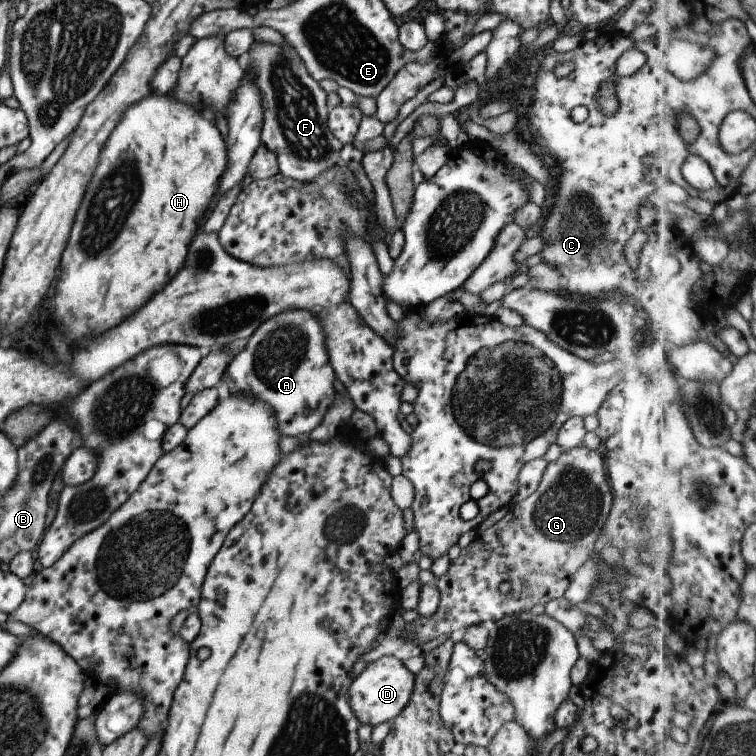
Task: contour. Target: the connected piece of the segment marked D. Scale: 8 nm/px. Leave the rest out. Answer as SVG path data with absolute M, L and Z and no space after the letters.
M382 656L368 663L349 685L349 706L361 725L372 727L391 722L408 705L413 694L415 676L394 656Z

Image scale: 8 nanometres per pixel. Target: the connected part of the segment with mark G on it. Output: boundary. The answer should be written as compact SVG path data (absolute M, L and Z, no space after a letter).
M579 445L566 450L556 461L548 463L538 489L525 500L512 505L508 510L508 514L506 514L500 522L494 524L494 526L482 532L482 534L478 534L477 538L468 547L462 548L460 556L451 562L448 572L437 582L437 588L439 589L439 606L434 614L430 617L422 617L419 615L414 622L410 622L410 624L405 623L404 629L401 631L401 636L413 644L425 644L442 636L449 637L452 632L456 632L456 630L462 630L462 628L468 629L470 626L479 625L481 622L488 622L488 620L495 622L506 616L513 616L523 611L531 611L532 608L538 606L538 604L546 605L555 599L565 597L566 590L570 587L576 572L591 556L595 542L602 534L603 527L610 516L613 492L610 484L608 484L608 480L609 476L606 476L606 468L604 468L602 456L600 456L598 452L588 450L588 448L584 446Z

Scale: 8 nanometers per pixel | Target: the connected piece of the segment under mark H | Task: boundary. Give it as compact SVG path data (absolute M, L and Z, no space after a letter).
M150 94L146 98L142 98L140 102L132 104L120 124L114 128L112 136L108 138L108 142L104 144L102 152L100 152L100 160L98 160L98 168L94 170L92 178L90 178L90 184L86 186L86 192L84 192L84 198L82 198L82 204L80 204L80 210L78 210L78 216L74 220L74 226L72 226L72 234L70 234L70 240L66 244L65 250L62 254L62 262L60 262L60 282L56 286L56 298L50 300L48 308L54 312L54 316L58 318L58 324L60 328L66 332L66 334L74 334L74 338L86 338L94 332L104 332L106 328L112 328L116 324L120 324L126 316L130 316L132 312L136 312L140 306L144 306L154 290L162 288L174 272L178 272L178 268L182 266L184 262L184 256L188 252L188 242L192 240L192 234L194 237L201 230L196 228L198 226L198 218L204 218L206 210L210 208L216 192L218 192L218 184L220 184L220 178L226 170L226 164L228 164L228 148L226 143L222 139L218 128L216 127L215 118L210 120L206 113L200 114L196 108L176 100L174 96L164 96L164 94Z

